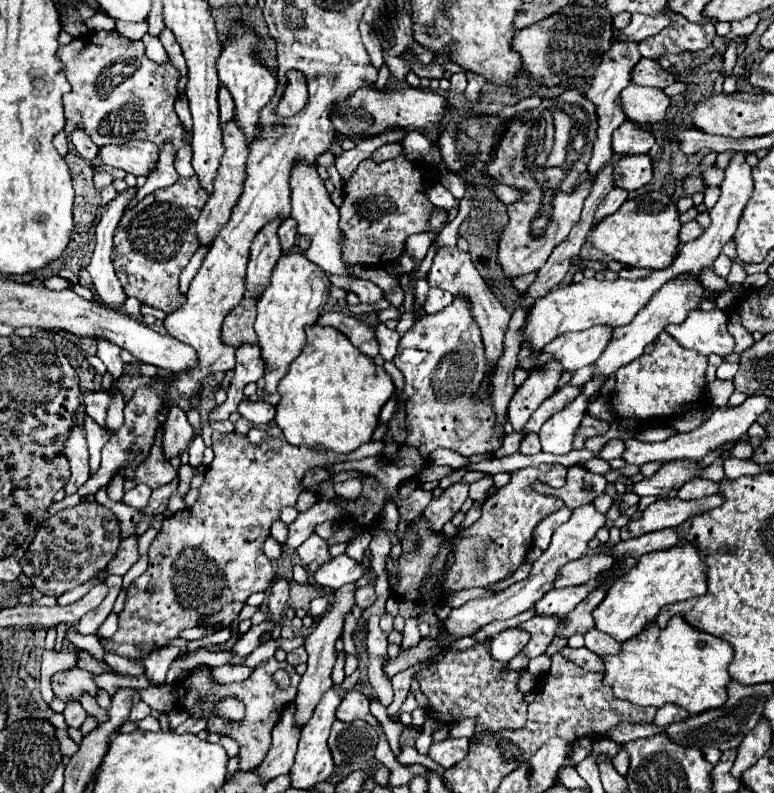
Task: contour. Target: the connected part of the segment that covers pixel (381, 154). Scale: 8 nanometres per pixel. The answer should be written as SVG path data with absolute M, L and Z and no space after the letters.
M395 141L395 143L387 143L387 145L379 147L377 151L373 151L371 159L379 163L379 161L385 161L385 159L395 159L395 157L399 157L401 153L403 153L403 145L401 145L399 141Z

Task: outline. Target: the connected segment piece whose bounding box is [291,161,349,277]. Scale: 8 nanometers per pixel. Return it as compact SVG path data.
M297 163L291 173L291 217L297 221L299 235L307 235L311 239L311 247L305 251L307 259L317 263L329 275L349 277L349 265L343 261L343 243L345 237L339 229L339 209L333 205L323 181L317 175L317 169L309 163Z

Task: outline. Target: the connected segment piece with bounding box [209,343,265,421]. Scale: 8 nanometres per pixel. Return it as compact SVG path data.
M243 345L237 349L237 365L233 369L233 379L227 389L227 401L217 405L209 413L209 421L225 421L231 413L237 411L239 403L243 401L243 387L251 381L259 381L265 375L265 367L261 363L261 351L257 345Z

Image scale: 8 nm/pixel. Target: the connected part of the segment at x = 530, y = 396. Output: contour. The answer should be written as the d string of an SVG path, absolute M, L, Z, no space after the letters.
M545 367L545 371L533 371L527 377L527 381L521 387L517 387L509 403L509 421L515 431L523 431L533 411L547 397L553 395L553 391L557 389L559 377L561 377L561 371L549 371L549 367Z

